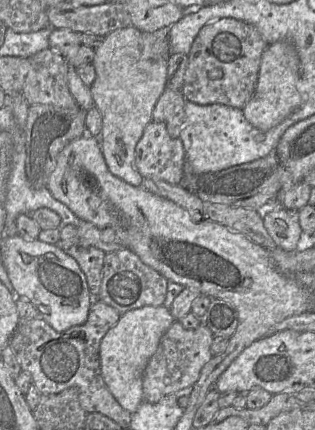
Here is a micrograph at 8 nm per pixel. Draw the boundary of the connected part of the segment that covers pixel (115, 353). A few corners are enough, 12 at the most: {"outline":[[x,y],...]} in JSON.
{"outline":[[163,305],[122,314],[101,340],[104,382],[131,414],[144,370],[175,319]]}

